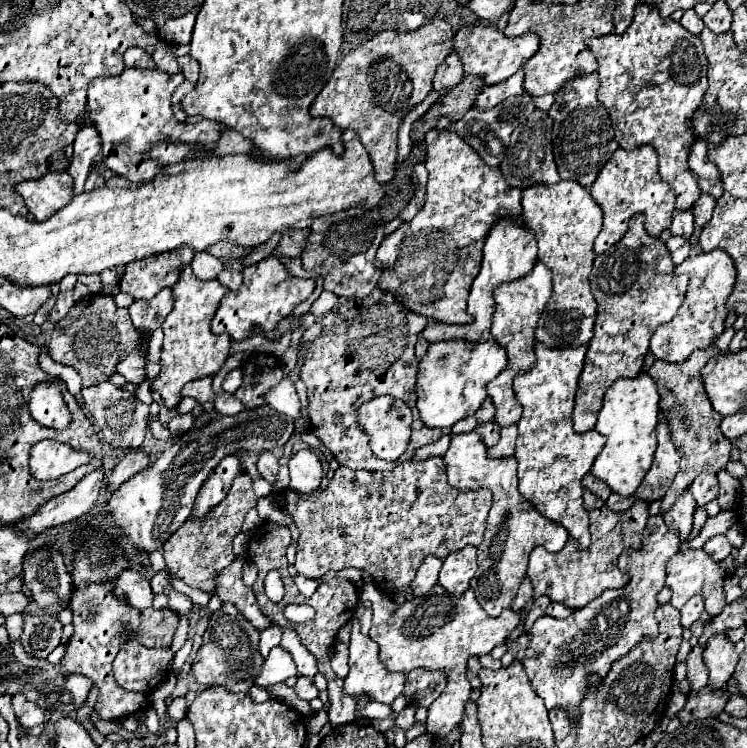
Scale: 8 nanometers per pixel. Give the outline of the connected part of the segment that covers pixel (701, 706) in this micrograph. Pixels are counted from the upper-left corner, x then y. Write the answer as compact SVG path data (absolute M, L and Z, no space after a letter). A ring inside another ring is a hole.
M706 687L698 693L690 693L686 705L682 711L676 713L682 725L686 725L692 719L706 719L710 715L718 715L724 709L724 703L728 701L728 691L708 691Z

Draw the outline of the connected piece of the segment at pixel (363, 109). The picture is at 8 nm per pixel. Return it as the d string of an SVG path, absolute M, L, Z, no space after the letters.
M434 17L414 31L384 29L372 39L356 45L336 63L328 85L310 105L312 117L330 117L342 131L356 131L370 155L378 183L388 183L394 177L398 125L432 89L432 75L440 65L440 59L452 49L454 35L456 31L442 17Z

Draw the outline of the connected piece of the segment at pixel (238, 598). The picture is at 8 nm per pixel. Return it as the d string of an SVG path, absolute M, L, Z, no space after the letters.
M242 557L234 559L218 577L216 577L216 595L222 601L230 601L234 603L240 613L258 629L262 631L264 627L268 627L268 619L264 619L256 597L252 593L250 587L246 587L242 583Z

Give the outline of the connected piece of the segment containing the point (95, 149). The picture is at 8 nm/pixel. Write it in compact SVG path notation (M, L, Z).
M92 123L78 129L72 149L74 153L72 153L68 173L74 177L74 195L80 195L84 191L84 181L90 173L90 165L100 153L100 135L96 133L96 127Z

